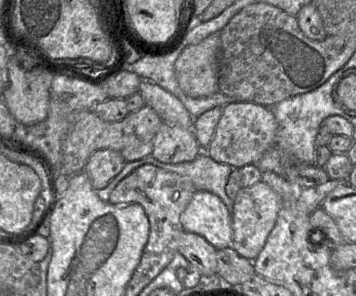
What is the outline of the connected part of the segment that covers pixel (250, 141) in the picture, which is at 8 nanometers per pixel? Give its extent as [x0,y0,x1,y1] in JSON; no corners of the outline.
[203,102,277,169]

